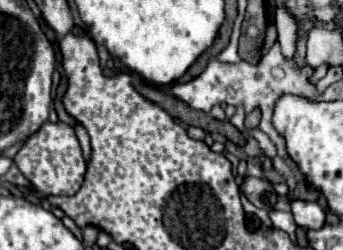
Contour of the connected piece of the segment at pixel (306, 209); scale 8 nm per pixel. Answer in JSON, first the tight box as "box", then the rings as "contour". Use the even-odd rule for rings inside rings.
{"box":[290,200,326,230],"contour":[[[290,200],[292,214],[298,226],[302,228],[312,228],[318,230],[324,226],[326,212],[318,202],[306,202],[306,200]]]}

